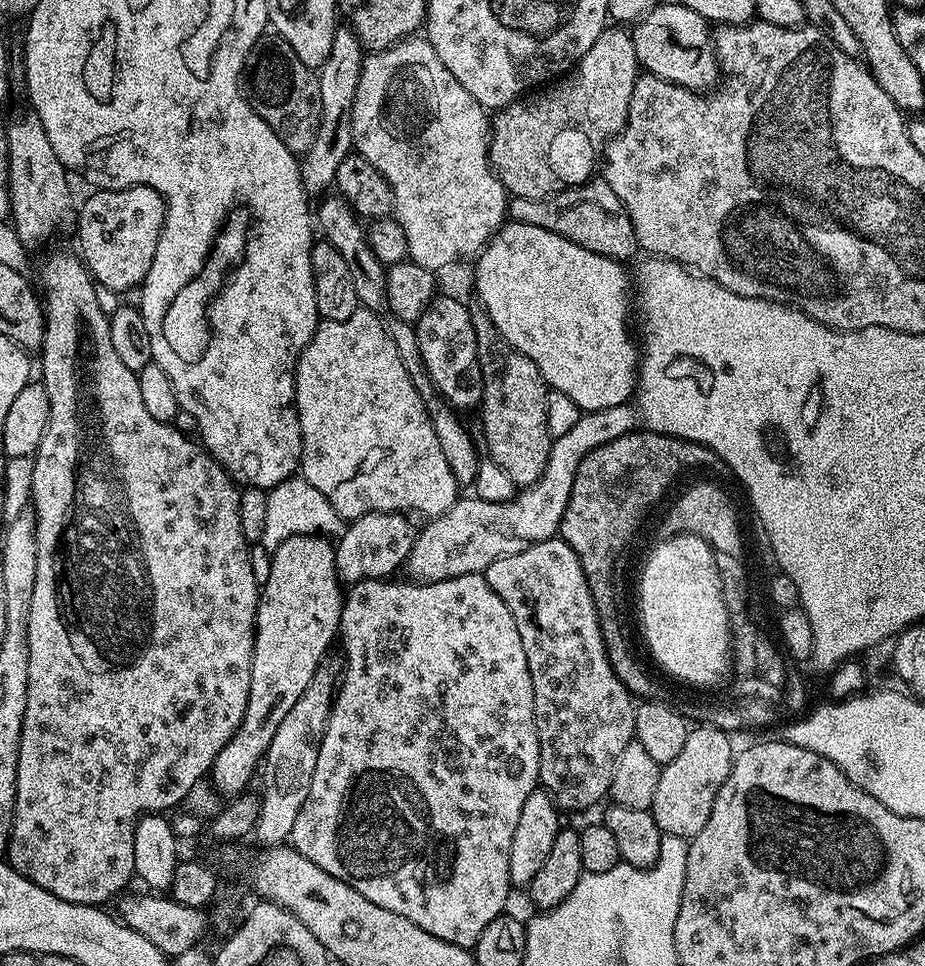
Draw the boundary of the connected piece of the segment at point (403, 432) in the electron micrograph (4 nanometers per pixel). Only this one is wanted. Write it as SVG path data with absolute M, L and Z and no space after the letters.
M359 307L346 322L330 322L325 320L316 326L314 338L302 350L302 354L296 363L296 413L300 419L300 433L304 443L304 455L300 458L299 471L306 482L314 486L334 506L334 510L345 521L351 522L359 516L365 516L371 512L403 512L412 514L417 508L424 518L440 516L450 506L454 506L458 499L458 485L454 474L450 470L450 462L446 462L446 454L442 454L442 446L438 446L438 434L434 434L434 426L428 417L428 406L425 400L418 394L418 390L410 380L410 374L406 372L399 357L395 344L388 335L385 321L379 320L380 316L375 311L366 307Z

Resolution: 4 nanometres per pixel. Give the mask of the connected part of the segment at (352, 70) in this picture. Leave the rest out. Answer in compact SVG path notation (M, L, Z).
M337 27L334 44L330 46L330 54L326 58L326 62L318 69L320 97L322 98L322 114L320 115L318 134L300 160L300 177L304 183L304 191L309 194L327 193L335 185L336 171L342 158L346 158L353 151L352 107L365 55L365 49L351 27Z

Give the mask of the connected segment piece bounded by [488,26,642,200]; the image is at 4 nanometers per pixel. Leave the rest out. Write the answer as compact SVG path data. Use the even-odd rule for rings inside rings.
M606 26L602 30L602 34L598 34L598 38L594 41L594 46L590 46L590 50L586 50L584 57L571 70L565 72L555 82L549 83L547 86L541 86L521 96L513 104L508 104L504 108L499 109L490 120L488 160L492 164L492 170L495 172L497 178L504 183L504 189L513 197L521 196L522 198L545 200L549 196L563 191L565 188L573 188L576 185L585 184L593 179L595 172L592 171L596 168L596 159L598 161L601 159L602 149L612 137L618 135L626 126L626 118L630 110L630 94L634 94L634 82L641 75L642 69L636 57L631 31L624 26Z

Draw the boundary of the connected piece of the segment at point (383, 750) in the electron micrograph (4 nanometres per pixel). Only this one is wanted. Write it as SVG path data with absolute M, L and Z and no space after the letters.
M481 573L462 574L458 578L439 580L429 584L396 579L360 580L347 589L338 633L338 644L344 647L344 668L342 664L342 675L338 680L332 709L328 715L326 730L322 734L322 742L318 750L318 764L314 766L314 780L310 782L310 794L306 798L302 810L298 810L298 819L294 821L290 844L302 854L306 854L306 858L310 858L310 862L314 862L314 866L322 866L322 870L326 870L326 874L334 874L334 878L346 882L346 886L354 886L354 890L358 890L358 894L362 894L362 898L370 898L370 902L374 902L374 906L382 906L386 910L394 910L394 914L402 914L402 918L410 918L410 922L414 922L414 926L422 926L422 930L434 934L434 938L442 938L442 942L450 942L459 948L472 950L475 949L478 938L482 936L482 930L486 930L486 926L490 926L490 922L494 922L494 918L498 918L507 909L504 907L508 904L508 888L513 887L510 878L510 845L514 843L514 830L518 827L519 816L522 815L522 806L526 803L526 798L530 798L530 794L537 791L540 782L540 751L538 750L538 734L536 733L536 719L532 705L534 686L530 682L530 670L526 666L526 650L522 650L522 638L518 635L518 625L514 623L514 614L510 614L506 602L502 602L502 598L498 598L498 594L494 594L494 590L488 585L488 579Z

